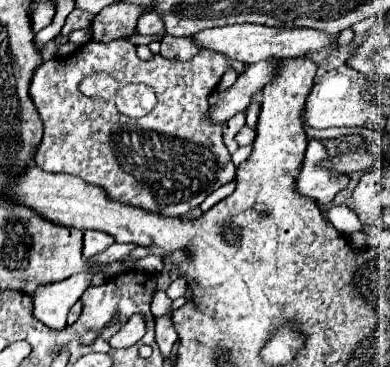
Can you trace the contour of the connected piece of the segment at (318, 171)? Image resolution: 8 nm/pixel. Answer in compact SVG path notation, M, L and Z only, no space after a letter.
M311 140L305 152L303 168L297 180L297 190L321 204L329 204L335 194L349 184L349 176L327 168L329 152L319 140Z

